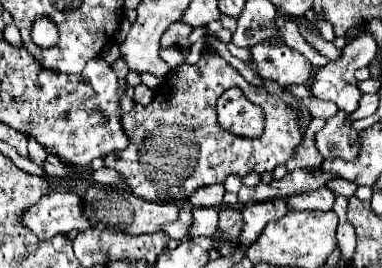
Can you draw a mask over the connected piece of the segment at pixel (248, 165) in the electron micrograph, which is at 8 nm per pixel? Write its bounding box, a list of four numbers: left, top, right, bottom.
[103,54,303,200]

